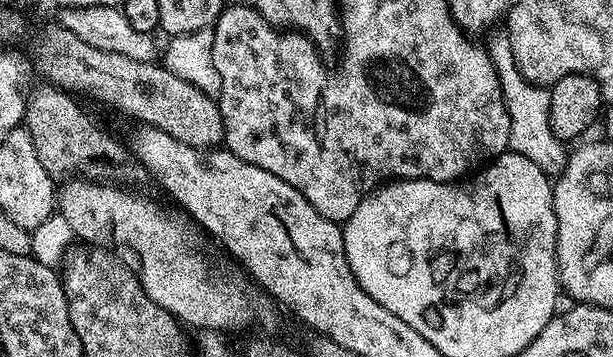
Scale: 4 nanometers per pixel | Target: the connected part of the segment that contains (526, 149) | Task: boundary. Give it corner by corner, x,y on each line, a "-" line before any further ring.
502,35
502,37
492,38
490,45
488,44
488,52
490,58
494,60
510,116
509,152
519,153
532,159
532,163
536,163
536,167
540,167
540,171
544,171
547,177
557,178
566,167
568,149
564,142
553,133
552,127
549,125
549,88
532,85
524,79
524,75
520,75
520,71
516,67
516,59
510,50
509,36

